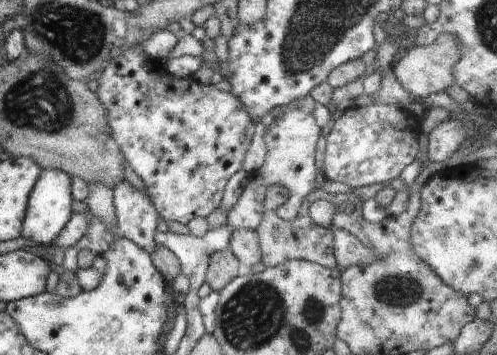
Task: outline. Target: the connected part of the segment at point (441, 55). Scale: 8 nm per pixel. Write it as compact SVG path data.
M441 33L433 43L413 46L403 52L392 70L403 89L409 91L409 95L413 99L425 99L433 93L445 91L447 87L455 84L453 67L457 65L459 55L461 55L459 41L449 33Z

